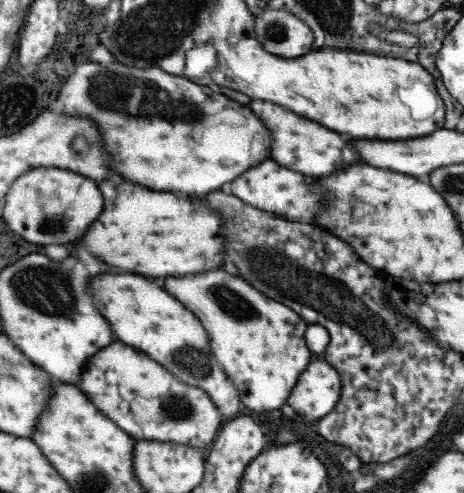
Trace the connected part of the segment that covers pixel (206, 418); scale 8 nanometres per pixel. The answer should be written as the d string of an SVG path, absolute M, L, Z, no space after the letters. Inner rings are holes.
M119 342L97 350L87 360L79 388L101 414L131 438L206 448L223 424L220 412L204 390L177 380L143 352Z

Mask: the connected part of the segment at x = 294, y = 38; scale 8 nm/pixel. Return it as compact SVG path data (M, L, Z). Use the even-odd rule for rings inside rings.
M266 8L254 15L254 35L263 50L281 58L297 58L313 49L311 29L286 10Z

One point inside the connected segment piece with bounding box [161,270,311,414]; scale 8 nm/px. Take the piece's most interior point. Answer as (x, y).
(259, 343)

